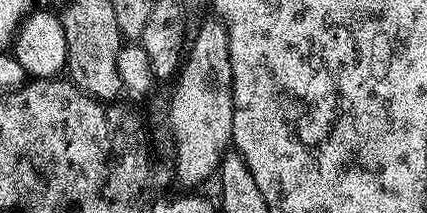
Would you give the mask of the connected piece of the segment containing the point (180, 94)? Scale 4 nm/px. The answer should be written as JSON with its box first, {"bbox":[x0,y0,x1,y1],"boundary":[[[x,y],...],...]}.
{"bbox":[169,17,233,189],"boundary":[[[213,17],[202,25],[197,36],[192,36],[187,47],[187,54],[175,76],[177,88],[171,92],[169,100],[171,129],[176,139],[177,179],[182,188],[197,189],[200,183],[218,174],[221,159],[230,150],[233,141],[233,78],[231,77],[231,61],[229,57],[229,38],[225,27]]]}

